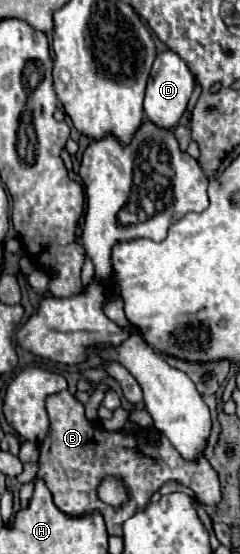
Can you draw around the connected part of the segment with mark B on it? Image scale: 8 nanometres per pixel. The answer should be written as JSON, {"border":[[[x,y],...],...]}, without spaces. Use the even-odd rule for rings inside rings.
{"border":[[[67,390],[47,398],[47,414],[49,432],[47,438],[39,444],[41,456],[35,478],[47,484],[53,494],[55,506],[67,516],[85,516],[91,512],[101,512],[107,522],[109,534],[121,536],[123,522],[131,518],[137,510],[145,508],[149,498],[169,480],[189,486],[197,494],[199,502],[205,506],[221,502],[219,476],[203,454],[199,454],[195,460],[185,460],[163,434],[159,434],[159,442],[153,444],[149,438],[143,436],[143,432],[127,434],[125,430],[107,432],[103,428],[97,428],[85,418],[83,404],[77,402]],[[103,470],[117,470],[129,488],[131,500],[121,508],[107,506],[97,498],[97,486],[103,480]]]}

